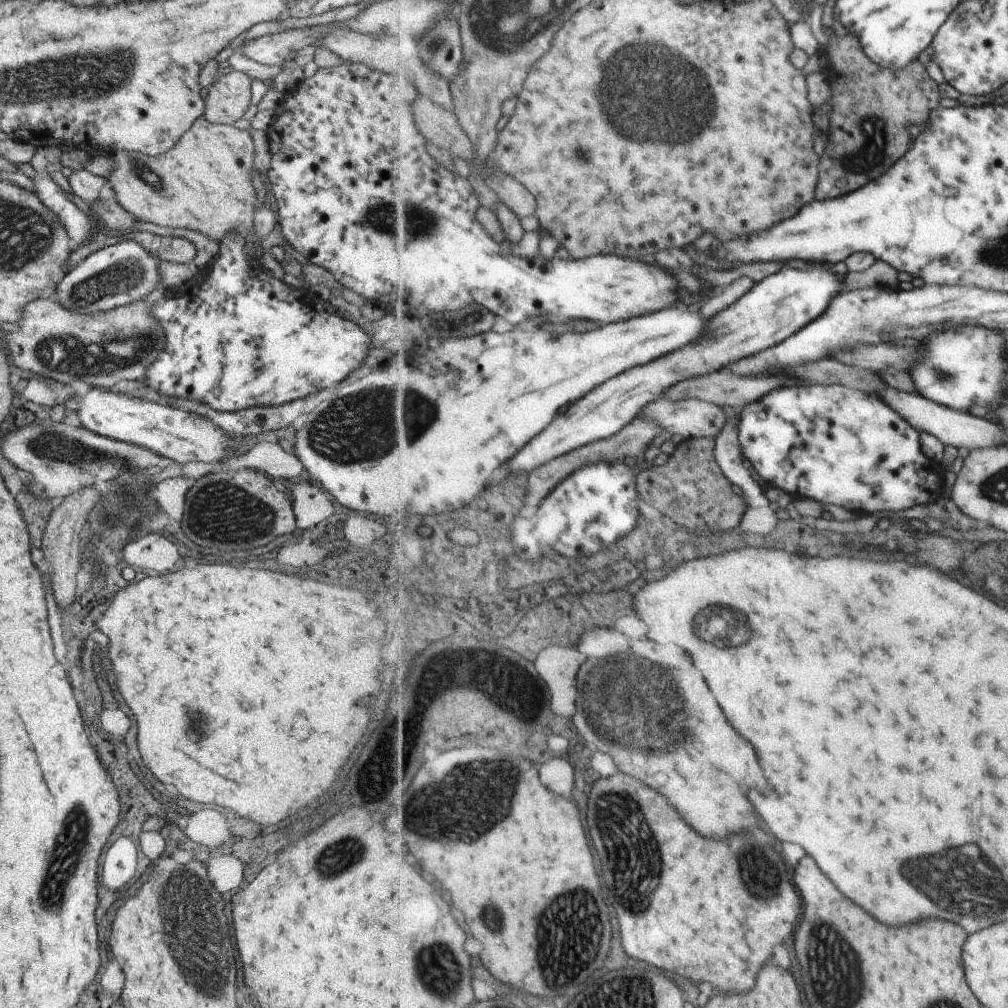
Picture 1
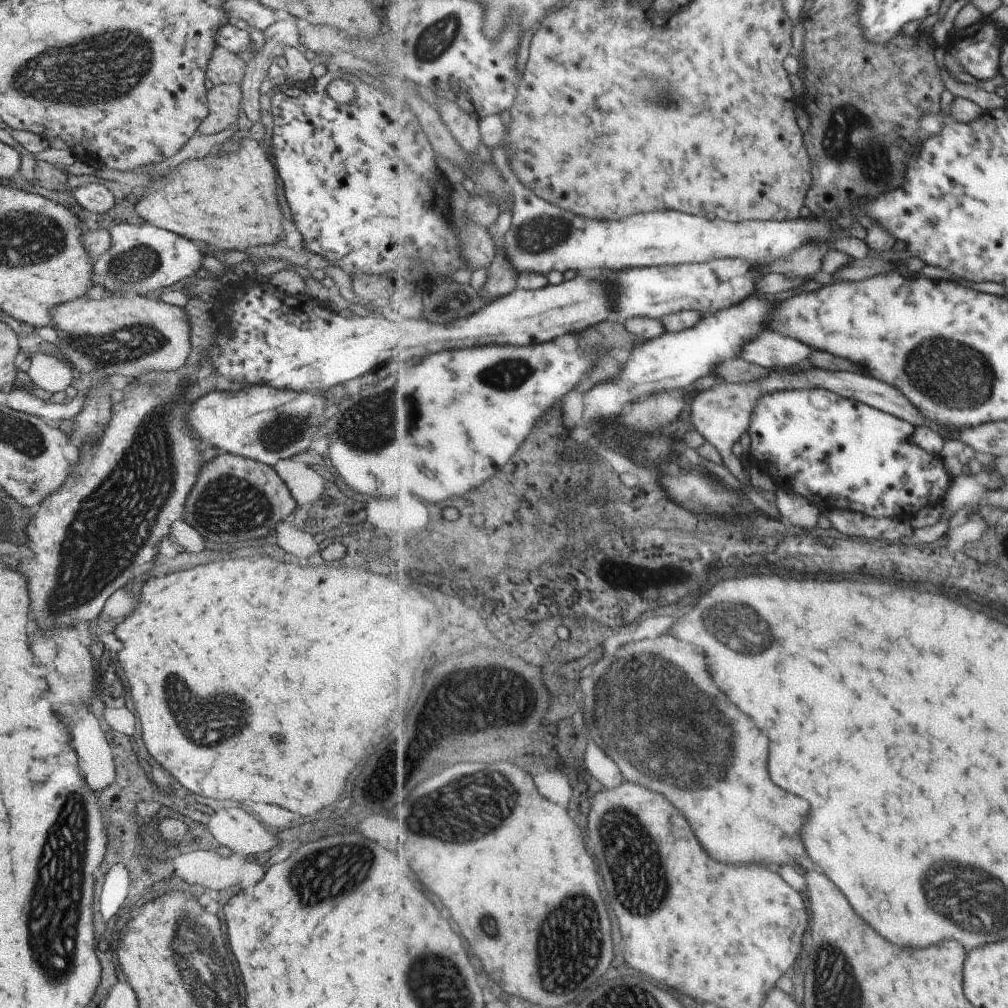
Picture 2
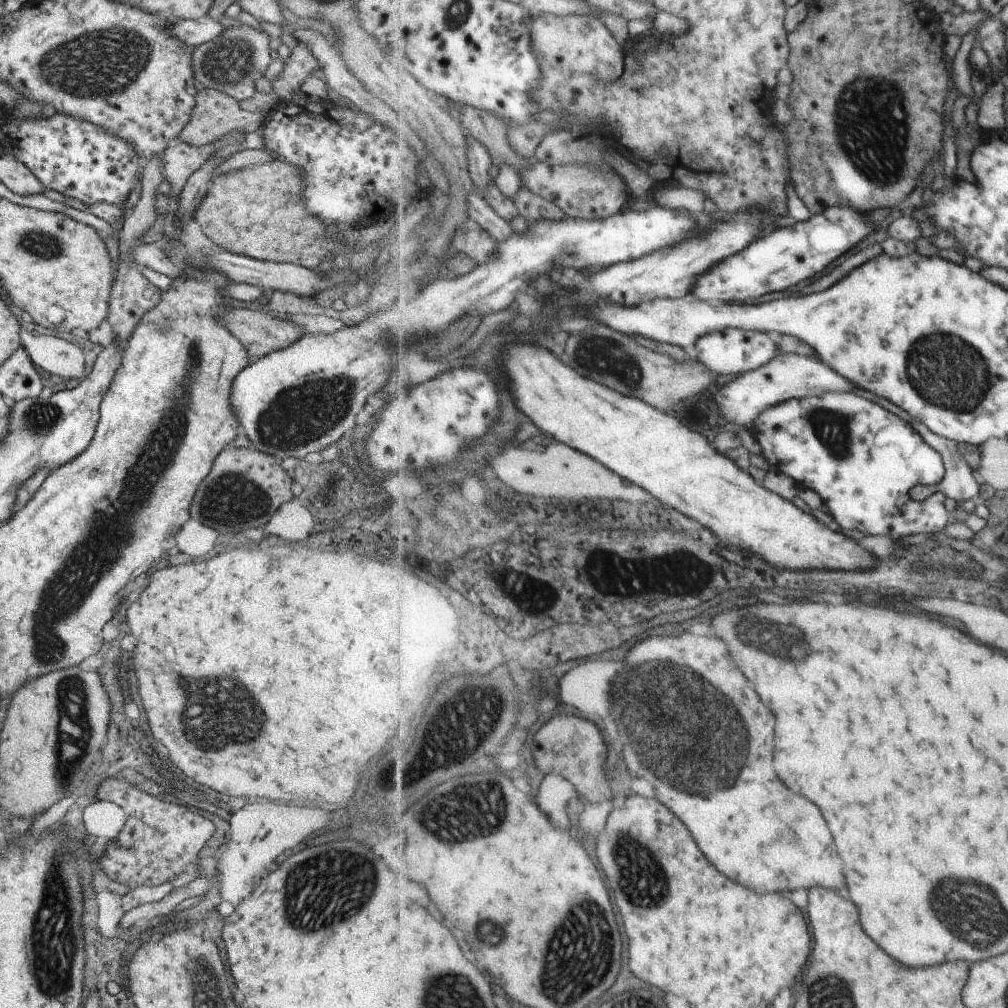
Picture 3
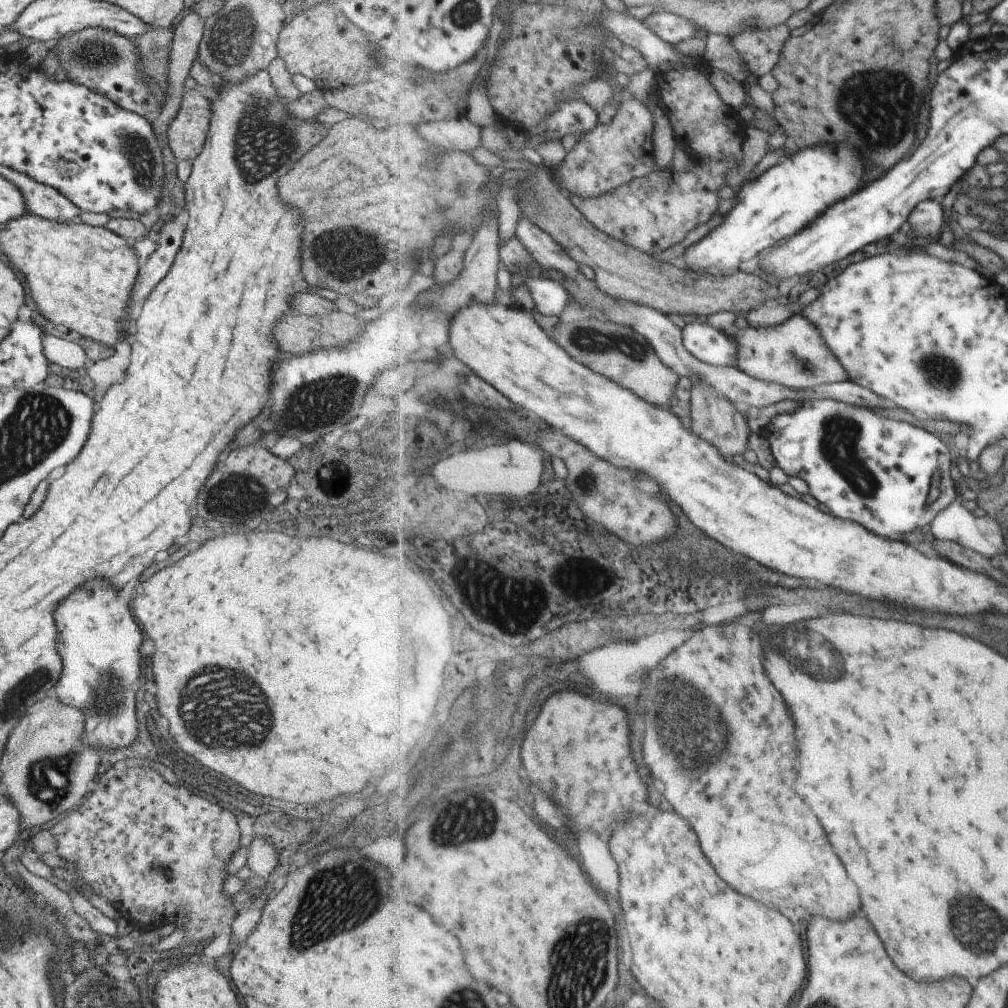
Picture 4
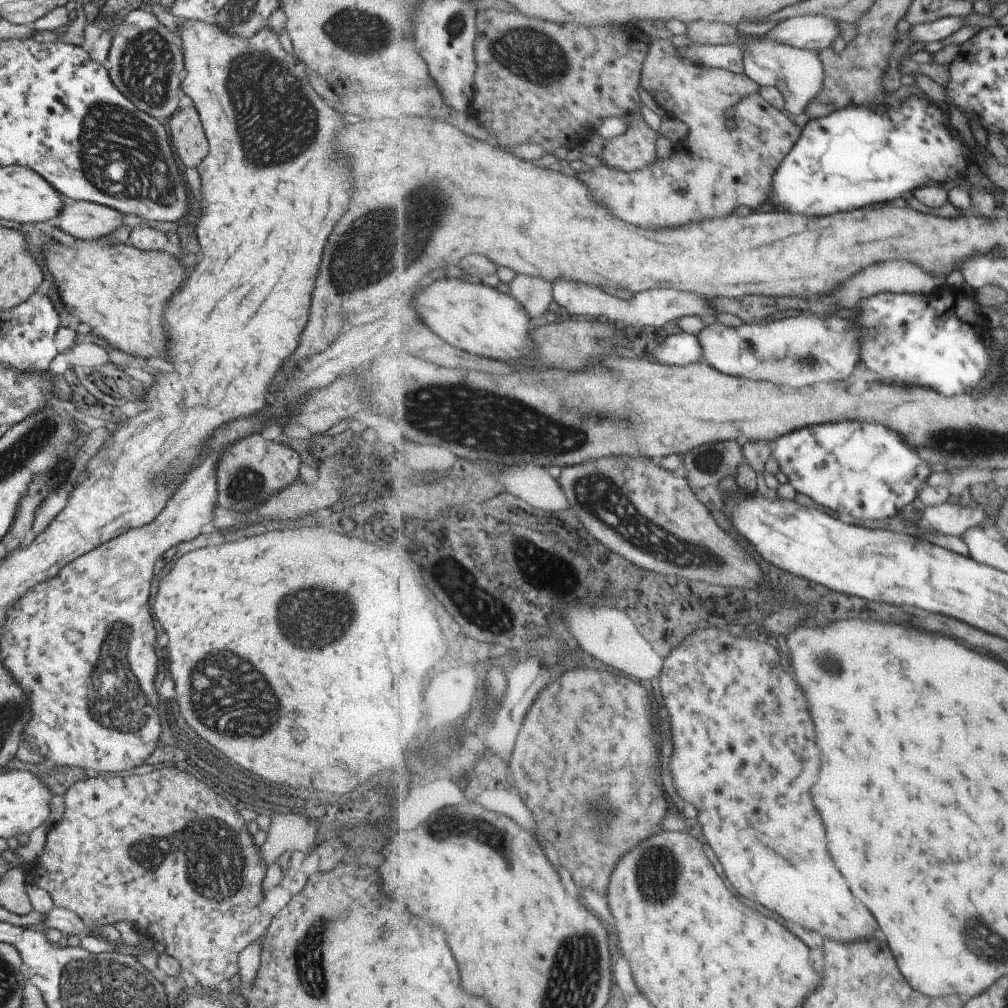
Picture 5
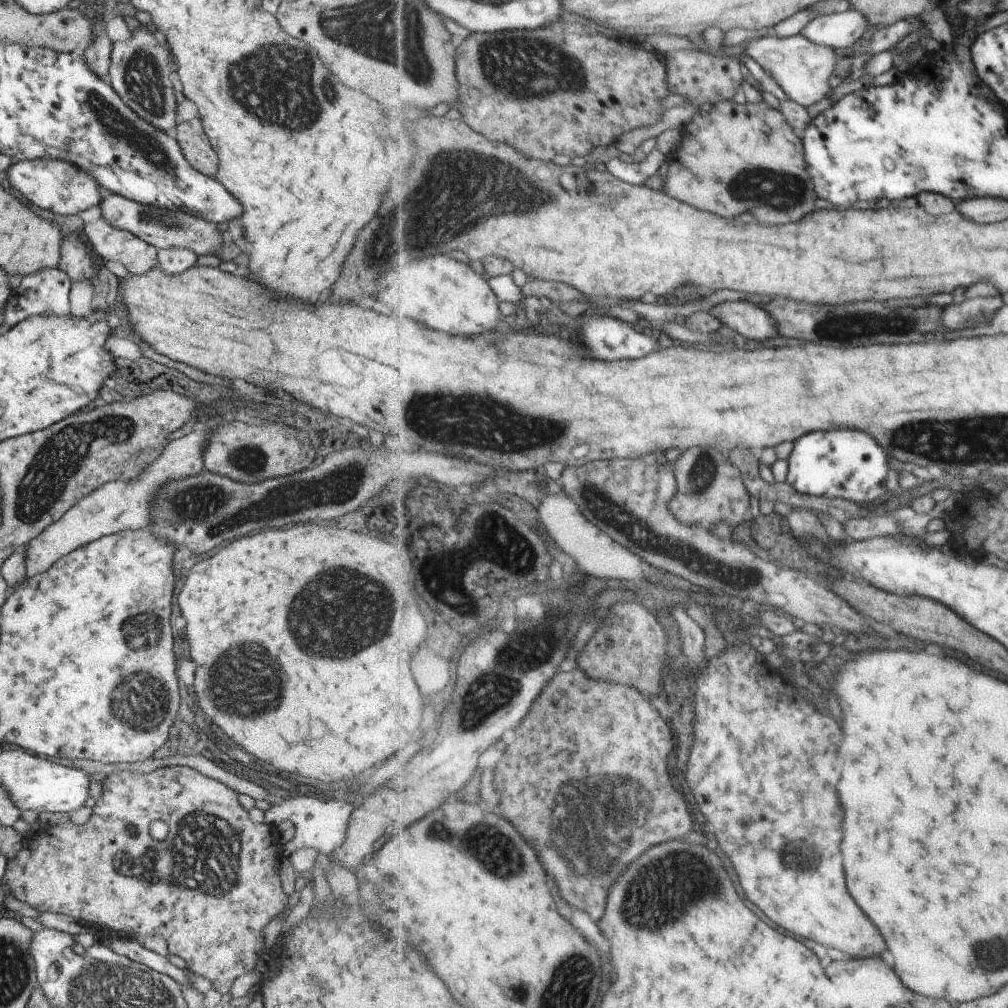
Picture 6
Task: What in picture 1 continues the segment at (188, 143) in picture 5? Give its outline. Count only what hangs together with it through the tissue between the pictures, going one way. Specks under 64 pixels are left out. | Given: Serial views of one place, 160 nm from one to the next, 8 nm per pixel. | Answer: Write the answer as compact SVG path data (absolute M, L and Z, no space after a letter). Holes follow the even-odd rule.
M236 71L215 80L205 96L203 118L207 122L233 125L250 105L251 82L249 76Z

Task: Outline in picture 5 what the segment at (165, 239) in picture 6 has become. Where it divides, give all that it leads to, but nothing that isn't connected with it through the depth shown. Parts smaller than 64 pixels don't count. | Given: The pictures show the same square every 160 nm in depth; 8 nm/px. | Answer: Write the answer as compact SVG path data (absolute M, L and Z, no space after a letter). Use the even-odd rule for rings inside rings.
M66 198L53 218L59 221L56 228L73 239L100 238L123 226L123 213L117 210L87 201L71 201Z

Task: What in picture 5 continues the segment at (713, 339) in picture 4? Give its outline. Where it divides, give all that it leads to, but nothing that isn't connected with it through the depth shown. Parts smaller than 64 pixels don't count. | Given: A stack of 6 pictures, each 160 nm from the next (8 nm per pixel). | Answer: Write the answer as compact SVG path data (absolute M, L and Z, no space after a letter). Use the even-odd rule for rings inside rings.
M674 330L664 332L663 342L652 348L651 354L659 362L677 366L687 366L704 359L698 334Z

